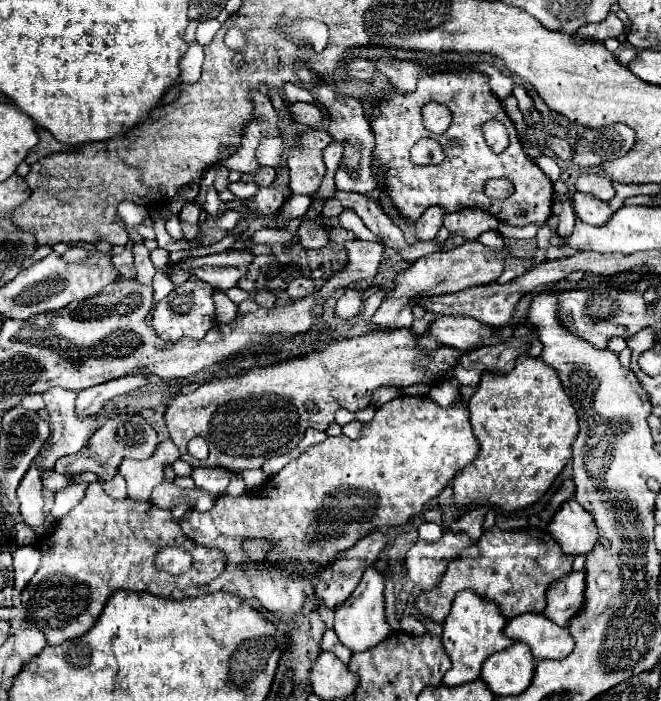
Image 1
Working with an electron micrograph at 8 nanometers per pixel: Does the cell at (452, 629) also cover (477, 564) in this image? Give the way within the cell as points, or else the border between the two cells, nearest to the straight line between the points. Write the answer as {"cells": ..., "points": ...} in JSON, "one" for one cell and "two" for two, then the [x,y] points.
{"cells":"two","points":[[443,625],[451,611],[455,596],[459,592],[467,590],[472,590],[479,596],[496,604],[503,613],[503,616],[508,619]]}

